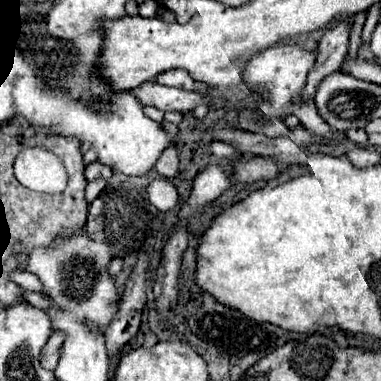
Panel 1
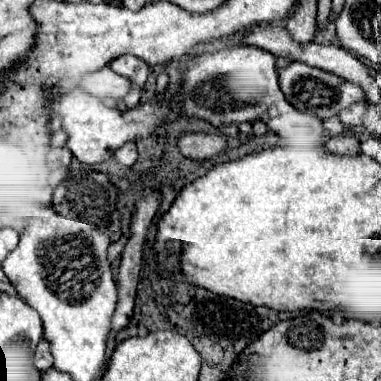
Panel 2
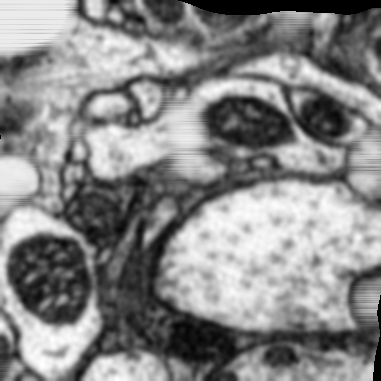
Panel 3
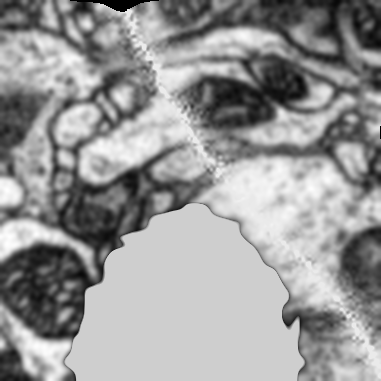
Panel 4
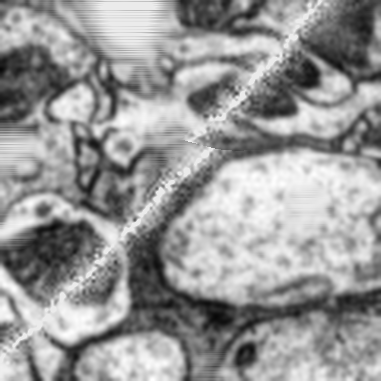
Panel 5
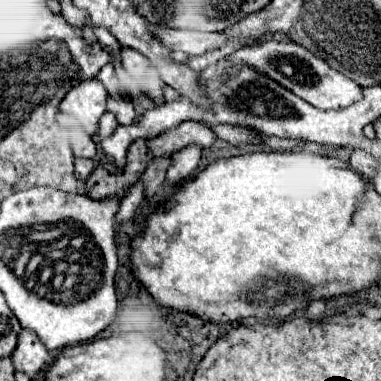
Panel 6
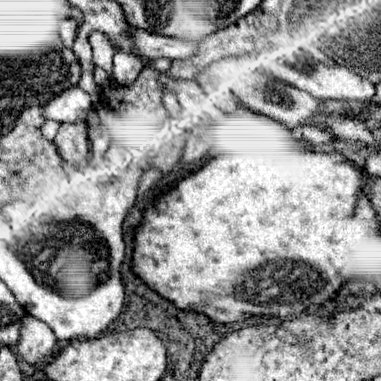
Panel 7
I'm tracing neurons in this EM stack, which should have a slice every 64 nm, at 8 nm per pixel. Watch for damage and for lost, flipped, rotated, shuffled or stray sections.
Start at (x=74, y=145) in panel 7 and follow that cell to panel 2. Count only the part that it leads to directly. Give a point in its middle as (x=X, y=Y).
(x=58, y=158)

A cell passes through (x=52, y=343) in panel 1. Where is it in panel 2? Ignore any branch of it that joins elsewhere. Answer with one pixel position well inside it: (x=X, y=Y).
(x=43, y=360)

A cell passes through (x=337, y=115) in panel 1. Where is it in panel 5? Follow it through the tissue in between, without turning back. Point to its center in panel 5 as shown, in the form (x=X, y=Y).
(x=302, y=70)

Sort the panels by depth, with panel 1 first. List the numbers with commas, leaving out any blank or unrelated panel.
1, 2, 3, 4, 5, 6, 7

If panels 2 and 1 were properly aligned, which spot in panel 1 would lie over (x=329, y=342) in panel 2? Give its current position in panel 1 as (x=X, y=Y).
(x=331, y=365)

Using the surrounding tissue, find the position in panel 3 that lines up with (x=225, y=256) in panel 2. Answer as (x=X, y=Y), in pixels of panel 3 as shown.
(x=205, y=277)

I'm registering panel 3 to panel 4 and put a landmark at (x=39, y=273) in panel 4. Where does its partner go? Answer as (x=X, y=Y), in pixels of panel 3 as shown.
(x=43, y=259)

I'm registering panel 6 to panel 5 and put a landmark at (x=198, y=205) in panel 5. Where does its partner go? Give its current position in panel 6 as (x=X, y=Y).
(x=183, y=210)

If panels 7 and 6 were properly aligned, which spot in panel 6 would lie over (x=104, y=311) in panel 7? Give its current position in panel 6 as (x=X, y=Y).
(x=96, y=317)

